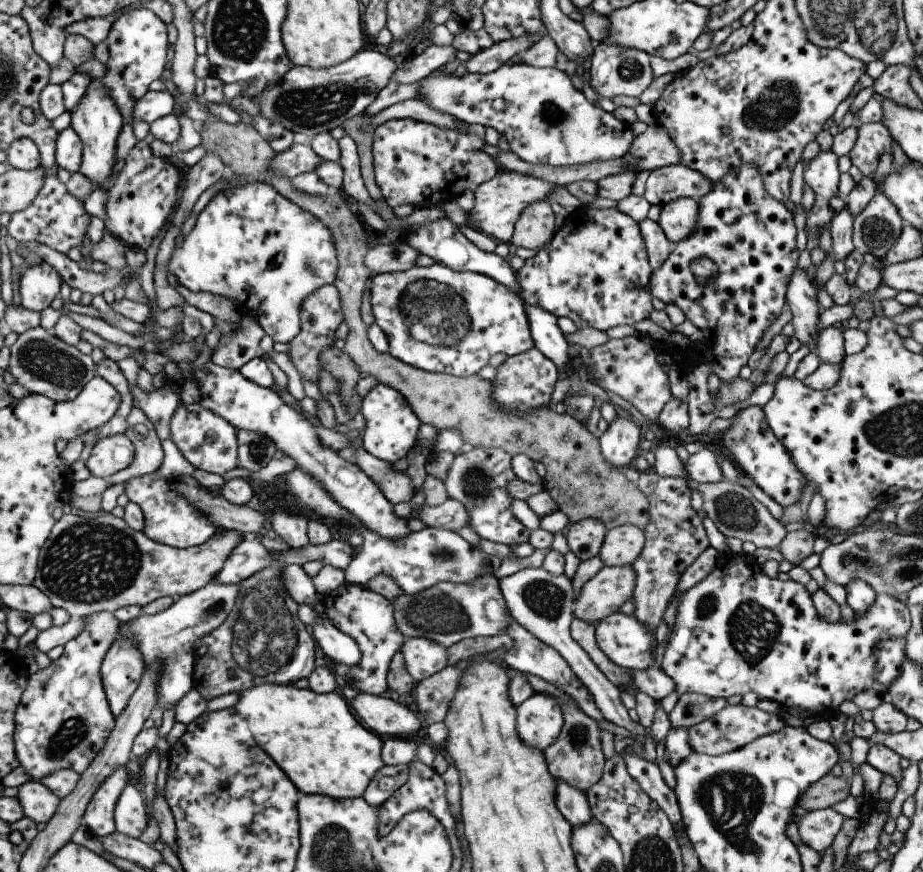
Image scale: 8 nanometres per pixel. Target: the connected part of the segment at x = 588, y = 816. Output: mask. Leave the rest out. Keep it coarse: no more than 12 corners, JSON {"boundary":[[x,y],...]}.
{"boundary":[[557,780],[556,804],[573,828],[593,815],[580,790]]}

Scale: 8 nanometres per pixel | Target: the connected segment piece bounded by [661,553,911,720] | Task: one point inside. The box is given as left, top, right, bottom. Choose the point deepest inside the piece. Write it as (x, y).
(737, 631)

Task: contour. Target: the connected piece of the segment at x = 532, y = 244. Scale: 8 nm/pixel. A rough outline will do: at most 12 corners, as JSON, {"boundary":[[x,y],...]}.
{"boundary":[[546,199],[518,218],[512,249],[542,249],[556,232]]}

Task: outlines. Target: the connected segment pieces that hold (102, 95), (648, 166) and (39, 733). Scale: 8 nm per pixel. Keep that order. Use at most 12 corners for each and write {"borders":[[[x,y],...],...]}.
{"borders":[[[100,78],[71,113],[79,172],[112,176],[123,117]],[[656,122],[635,137],[623,161],[652,171],[681,162]],[[85,619],[29,676],[15,758],[82,775],[115,726],[100,668],[120,622]]]}

